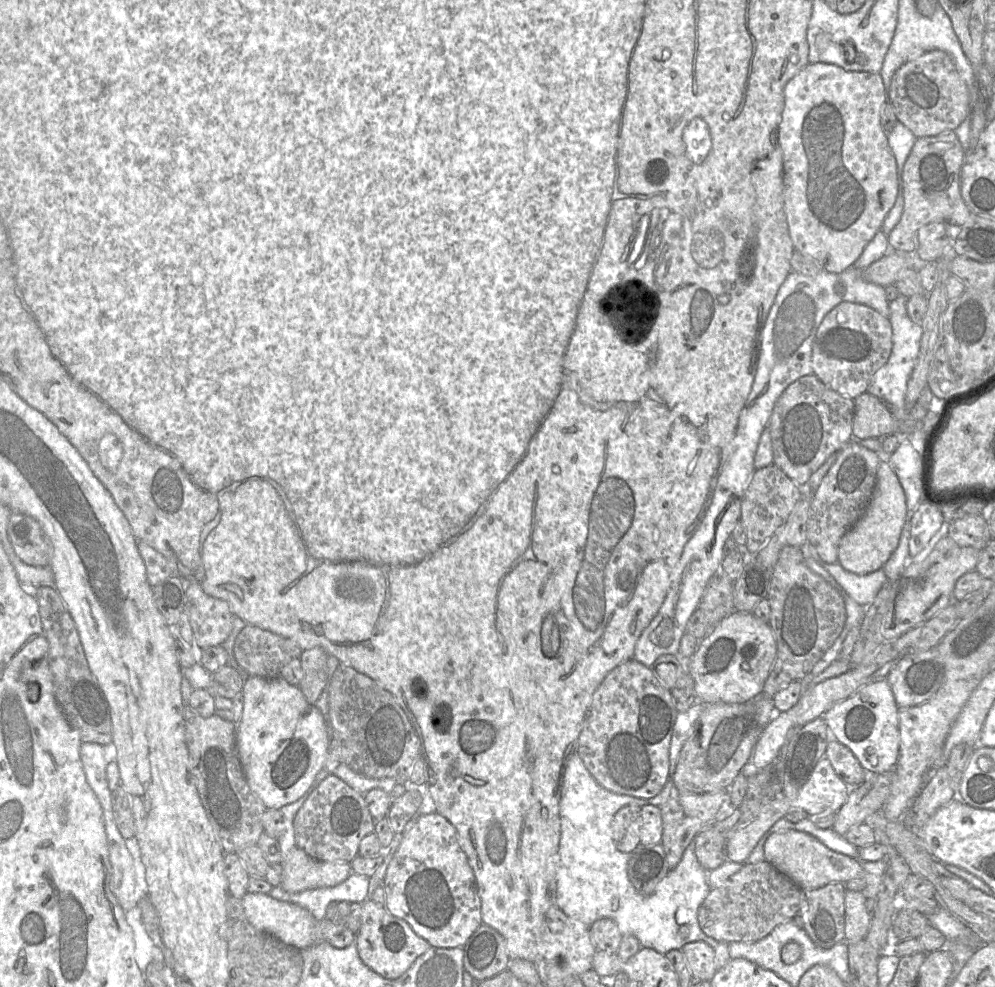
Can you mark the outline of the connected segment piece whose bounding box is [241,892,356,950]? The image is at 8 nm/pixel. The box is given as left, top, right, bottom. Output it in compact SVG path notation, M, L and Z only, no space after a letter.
M246 892L241 900L245 917L254 928L300 950L320 942L327 942L336 948L345 948L355 942L356 935L346 926L337 925L327 918L316 920L308 910L298 904L279 901L265 893L253 892Z

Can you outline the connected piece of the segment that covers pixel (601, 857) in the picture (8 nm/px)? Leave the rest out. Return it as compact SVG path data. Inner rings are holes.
M578 753L569 758L559 803L561 837L555 905L568 917L587 927L601 918L610 918L622 935L633 935L641 947L663 955L699 941L706 942L716 951L719 941L701 930L697 918L699 907L711 889L707 882L708 872L699 864L694 844L691 842L678 865L668 872L649 896L638 893L628 877L628 862L635 852L623 853L615 846L611 823L616 812L627 805L653 806L653 801L659 796L660 793L650 799L641 799L610 792L596 782ZM679 925L688 926L687 937L679 935Z

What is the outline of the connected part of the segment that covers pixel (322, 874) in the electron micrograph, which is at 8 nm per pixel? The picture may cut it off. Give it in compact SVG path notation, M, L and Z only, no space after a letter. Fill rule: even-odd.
M295 846L284 860L280 887L291 893L333 887L345 881L352 873L350 863L318 861Z

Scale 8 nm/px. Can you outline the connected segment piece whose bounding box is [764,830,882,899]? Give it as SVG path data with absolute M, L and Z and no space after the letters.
M789 830L771 834L764 845L764 856L765 862L787 876L801 890L816 889L831 883L847 883L857 878L865 879L866 887L863 893L867 899L875 899L881 890L882 877L866 873L857 858L834 852L803 832Z

